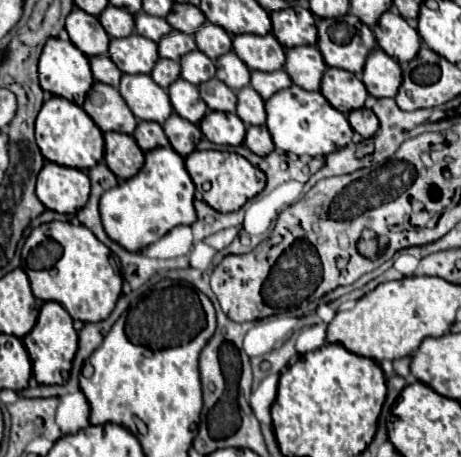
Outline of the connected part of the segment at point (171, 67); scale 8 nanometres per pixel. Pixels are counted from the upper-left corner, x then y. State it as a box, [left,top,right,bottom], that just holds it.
[150,59,180,89]

